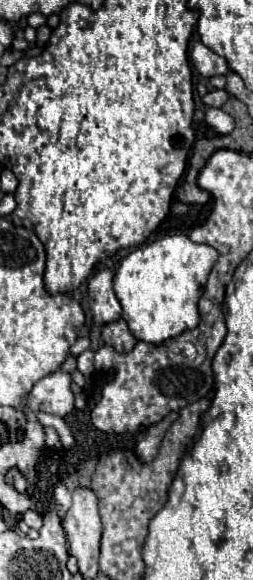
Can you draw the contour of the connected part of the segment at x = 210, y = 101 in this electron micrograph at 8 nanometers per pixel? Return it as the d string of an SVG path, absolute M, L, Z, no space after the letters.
M214 89L214 91L210 91L210 93L206 93L202 97L202 101L204 101L206 107L222 107L226 99L228 99L228 93L220 91L220 89Z

